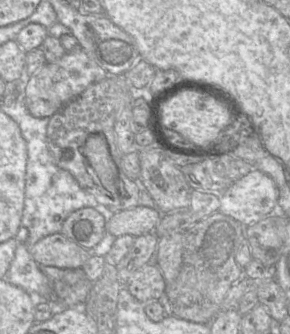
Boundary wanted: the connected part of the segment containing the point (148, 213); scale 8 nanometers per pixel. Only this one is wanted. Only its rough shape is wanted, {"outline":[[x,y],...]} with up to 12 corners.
{"outline":[[138,205],[115,212],[106,231],[115,237],[154,233],[160,210]]}

